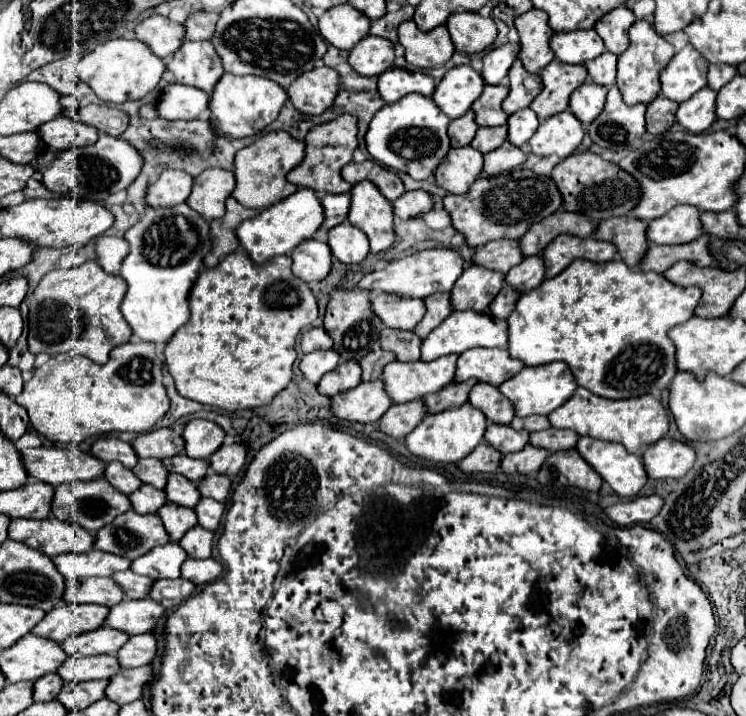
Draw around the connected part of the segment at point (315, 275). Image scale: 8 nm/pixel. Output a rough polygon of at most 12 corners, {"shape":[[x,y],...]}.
{"shape":[[305,240],[293,252],[293,274],[307,284],[331,270],[325,242]]}

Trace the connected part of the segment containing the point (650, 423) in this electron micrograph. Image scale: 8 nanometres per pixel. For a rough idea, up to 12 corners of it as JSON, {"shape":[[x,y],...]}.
{"shape":[[585,388],[553,428],[643,452],[669,430],[655,396],[605,400]]}

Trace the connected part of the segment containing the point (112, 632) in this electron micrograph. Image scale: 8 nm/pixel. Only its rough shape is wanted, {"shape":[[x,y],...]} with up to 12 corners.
{"shape":[[103,626],[65,640],[69,656],[117,654],[129,636]]}

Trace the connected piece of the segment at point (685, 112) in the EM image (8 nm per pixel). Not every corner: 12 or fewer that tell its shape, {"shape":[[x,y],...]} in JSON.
{"shape":[[703,88],[679,104],[677,122],[705,132],[715,122],[715,92]]}

